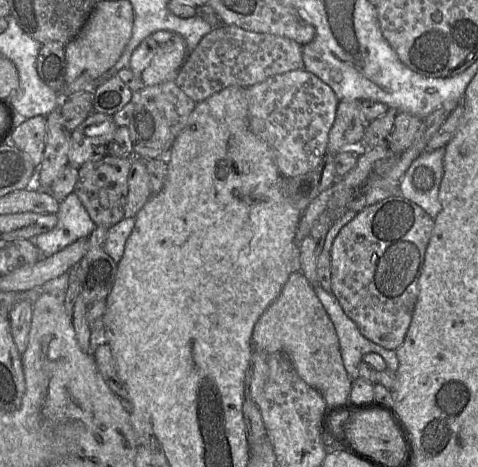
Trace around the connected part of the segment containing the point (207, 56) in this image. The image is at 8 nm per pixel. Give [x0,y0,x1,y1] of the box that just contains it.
[175,25,303,103]

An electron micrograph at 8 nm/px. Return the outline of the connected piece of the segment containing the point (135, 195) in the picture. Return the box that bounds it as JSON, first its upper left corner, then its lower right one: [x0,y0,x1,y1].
[124,160,151,218]

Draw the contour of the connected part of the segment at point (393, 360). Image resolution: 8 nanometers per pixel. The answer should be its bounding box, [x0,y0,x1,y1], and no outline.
[315,285,399,379]

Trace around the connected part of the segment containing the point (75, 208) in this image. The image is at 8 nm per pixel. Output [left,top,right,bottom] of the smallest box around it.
[33,192,97,257]

